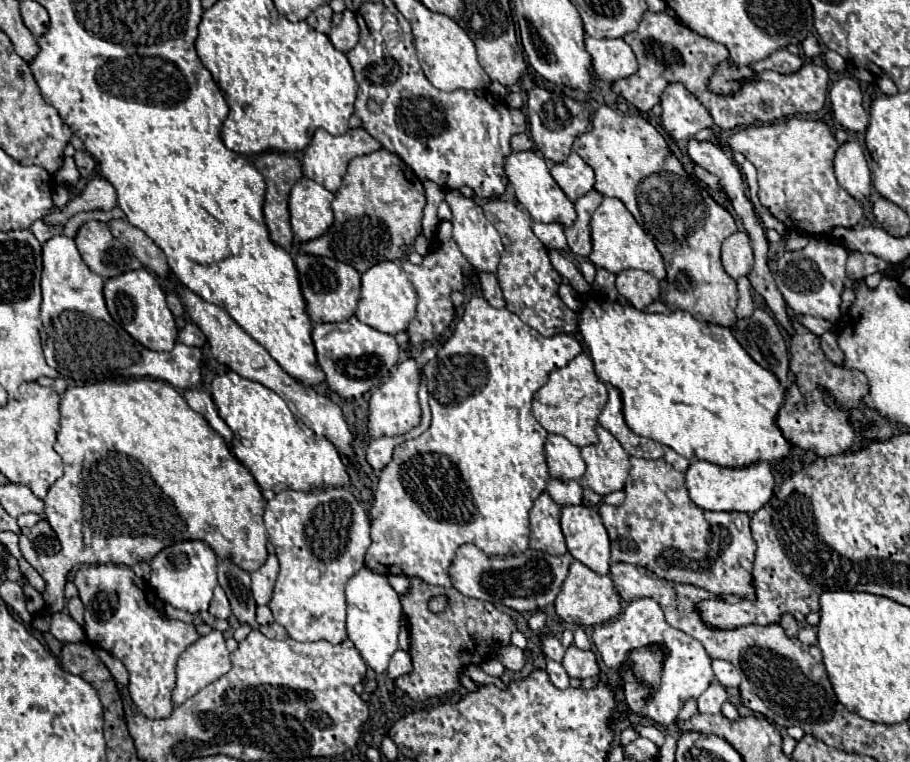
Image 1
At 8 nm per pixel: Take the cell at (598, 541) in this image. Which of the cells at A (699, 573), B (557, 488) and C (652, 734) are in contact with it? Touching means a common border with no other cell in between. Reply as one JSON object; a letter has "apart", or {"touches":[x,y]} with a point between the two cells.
{"A":{"touches":[607,532]},"B":{"touches":[571,504]},"C":"apart"}

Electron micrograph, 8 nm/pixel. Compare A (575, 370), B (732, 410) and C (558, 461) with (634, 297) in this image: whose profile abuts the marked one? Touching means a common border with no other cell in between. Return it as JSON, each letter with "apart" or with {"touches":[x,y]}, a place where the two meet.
{"A":"apart","B":{"touches":[630,304]},"C":"apart"}

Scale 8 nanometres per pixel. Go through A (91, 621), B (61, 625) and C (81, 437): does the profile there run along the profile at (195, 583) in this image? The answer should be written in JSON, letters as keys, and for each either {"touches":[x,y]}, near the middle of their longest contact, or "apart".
{"A":{"touches":[154,590]},"B":"apart","C":{"touches":[188,539]}}

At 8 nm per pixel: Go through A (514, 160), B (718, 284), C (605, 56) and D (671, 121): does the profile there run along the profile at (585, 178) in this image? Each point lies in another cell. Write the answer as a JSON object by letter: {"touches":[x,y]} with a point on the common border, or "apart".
{"A":{"touches":[558,185]},"B":{"touches":[587,165]},"C":"apart","D":"apart"}

